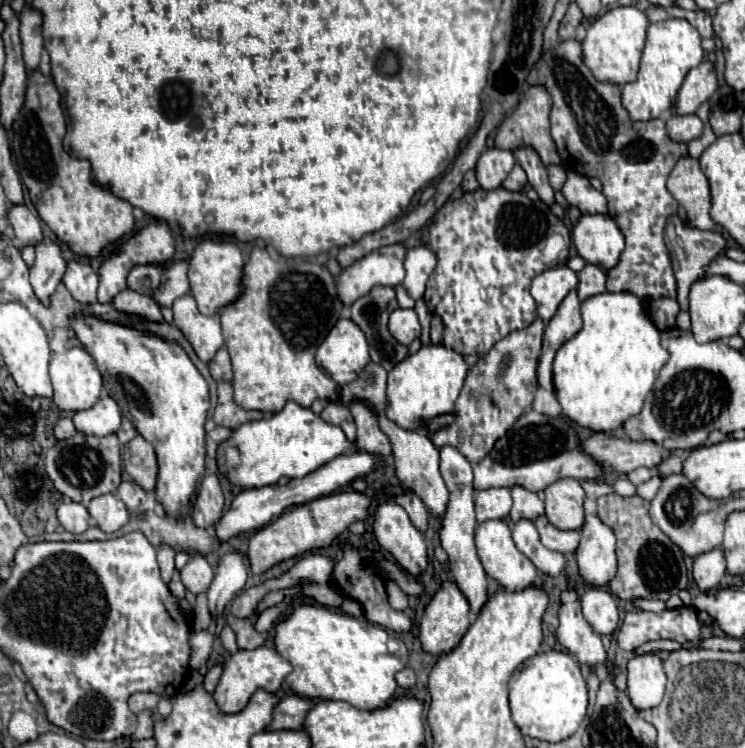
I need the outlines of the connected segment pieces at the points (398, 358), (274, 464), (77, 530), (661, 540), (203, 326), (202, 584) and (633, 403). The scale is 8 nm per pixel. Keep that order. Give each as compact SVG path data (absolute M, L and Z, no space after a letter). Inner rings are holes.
M376 286L370 294L358 298L350 306L350 310L352 310L350 318L360 326L360 330L368 338L372 362L382 364L386 370L392 370L398 362L402 362L408 356L408 346L398 344L398 340L394 340L394 336L388 332L388 316L390 316L390 312L394 308L398 308L398 304L396 304L396 292L394 292L394 288L388 288L388 286Z
M286 402L278 414L272 414L262 420L246 422L242 424L242 428L232 430L232 436L218 446L218 466L220 472L234 486L258 488L258 486L276 484L278 478L282 476L302 478L352 448L354 446L348 442L342 428L326 424L310 408L302 408L296 402ZM226 446L236 446L240 450L242 464L238 468L230 468L224 464Z
M66 500L58 508L58 522L72 534L82 534L90 526L90 514L84 504Z
M608 494L598 498L598 518L610 524L616 534L616 556L618 574L610 582L612 596L632 602L636 598L646 600L668 600L686 588L688 570L684 566L684 554L680 548L650 520L650 504L640 496L622 498L618 494Z
M186 294L178 298L172 306L174 326L186 336L194 352L202 362L210 362L216 352L224 346L218 316L204 316L196 308L196 300Z
M196 554L182 568L180 576L182 576L182 584L186 586L186 590L190 590L192 594L200 594L200 592L206 592L208 590L212 578L214 578L214 570L206 562L204 556Z
M604 292L598 296L590 296L582 302L582 322L582 330L574 338L564 342L554 356L554 394L562 406L562 414L578 426L590 428L594 432L612 432L622 426L624 420L636 416L642 410L646 394L652 390L660 368L668 360L668 352L660 346L660 332L652 324L644 300L630 292Z

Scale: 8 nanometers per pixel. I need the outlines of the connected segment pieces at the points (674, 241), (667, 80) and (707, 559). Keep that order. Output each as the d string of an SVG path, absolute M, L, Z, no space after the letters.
M672 216L666 224L666 232L664 232L664 238L666 238L666 246L670 250L670 260L674 264L674 276L676 276L676 288L678 288L678 304L682 310L688 310L688 292L690 292L690 286L692 282L704 278L704 272L706 272L706 266L710 264L710 260L714 256L718 256L720 252L724 252L726 244L724 244L724 238L722 234L716 234L716 232L708 232L708 230L698 230L698 228L688 228L682 224L682 218L680 216Z
M668 18L664 22L648 26L638 78L636 82L622 86L622 104L630 112L632 120L652 120L670 114L676 94L684 82L684 76L688 74L688 70L696 68L704 58L700 40L702 38L698 30L684 18Z
M710 550L694 558L692 578L700 592L710 592L720 586L720 580L726 574L726 560L722 550Z

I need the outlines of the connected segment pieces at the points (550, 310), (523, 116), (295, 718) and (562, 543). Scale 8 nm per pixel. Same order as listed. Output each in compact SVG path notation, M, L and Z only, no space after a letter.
M566 264L548 268L546 272L538 274L530 286L530 294L538 304L538 316L544 322L548 322L556 314L564 296L576 286L578 286L576 272L572 272Z
M542 86L528 88L524 92L524 98L520 100L518 108L498 128L498 134L494 138L494 146L502 148L502 150L516 150L516 148L528 146L538 152L544 166L552 166L552 164L562 166L562 160L558 160L558 152L554 148L554 140L550 136L550 122L548 122L550 108L552 108L552 100L550 100L550 94L546 92L546 88L542 88Z
M300 696L280 698L280 702L274 708L272 722L266 730L270 730L270 728L274 728L274 730L278 730L278 728L302 728L304 716L310 708L312 708L312 702L306 698L300 698Z
M546 516L536 518L534 524L536 524L536 528L540 532L540 540L546 548L562 552L562 554L572 554L578 548L578 542L580 542L578 530L558 530L546 520Z

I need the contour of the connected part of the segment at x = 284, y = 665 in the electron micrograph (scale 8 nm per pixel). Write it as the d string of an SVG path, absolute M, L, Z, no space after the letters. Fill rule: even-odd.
M260 646L256 650L238 650L236 654L232 654L226 662L224 662L224 672L222 672L222 678L216 686L216 692L214 692L214 700L218 702L220 710L226 712L226 714L234 714L234 712L240 712L250 696L262 688L266 692L278 692L284 678L292 672L292 666L288 660L284 660L276 648L272 646Z

